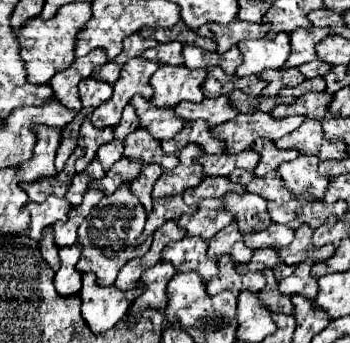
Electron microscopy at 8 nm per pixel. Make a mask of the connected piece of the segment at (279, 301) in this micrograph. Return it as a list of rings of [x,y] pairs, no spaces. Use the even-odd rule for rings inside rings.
[[[265,269],[263,273],[265,273],[265,279],[267,279],[267,285],[265,285],[265,289],[259,293],[261,305],[265,305],[265,309],[269,309],[271,313],[285,313],[285,315],[291,315],[291,313],[293,313],[291,297],[281,295],[281,293],[277,291],[277,281],[275,281],[271,269]]]

